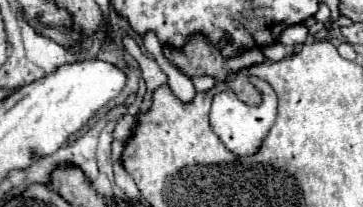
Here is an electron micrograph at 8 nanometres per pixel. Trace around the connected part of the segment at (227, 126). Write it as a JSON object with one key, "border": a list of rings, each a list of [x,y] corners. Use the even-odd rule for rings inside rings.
{"border":[[[251,77],[251,83],[262,94],[260,105],[247,105],[247,103],[240,101],[231,89],[217,93],[213,97],[211,105],[211,127],[221,137],[225,147],[235,155],[255,153],[277,117],[277,95],[272,87],[257,77]]]}

